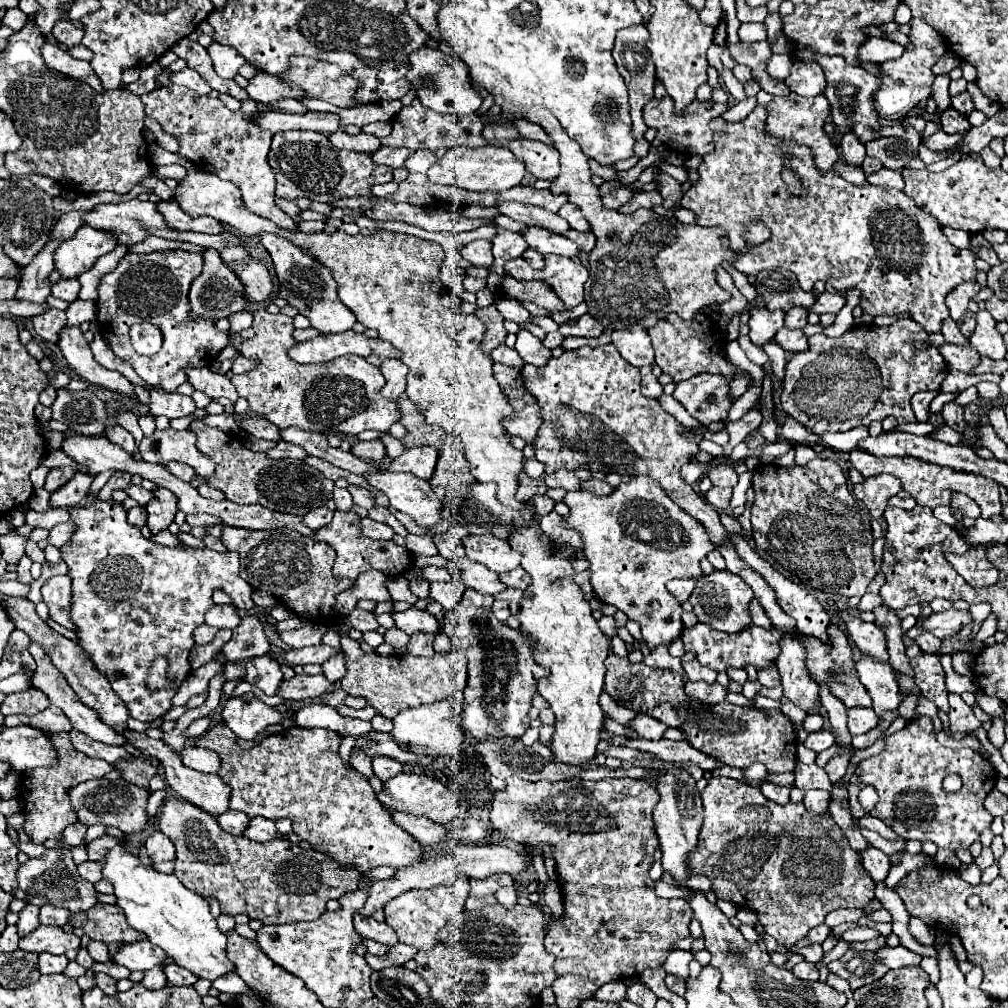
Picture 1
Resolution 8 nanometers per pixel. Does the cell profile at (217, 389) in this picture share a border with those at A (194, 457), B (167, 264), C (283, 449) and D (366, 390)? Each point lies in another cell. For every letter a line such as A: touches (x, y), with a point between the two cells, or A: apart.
A: apart
B: touches (192, 366)
C: apart
D: touches (235, 387)

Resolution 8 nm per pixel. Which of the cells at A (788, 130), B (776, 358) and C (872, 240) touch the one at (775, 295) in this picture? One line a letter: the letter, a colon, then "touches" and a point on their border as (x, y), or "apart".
A: apart
B: apart
C: touches (789, 271)

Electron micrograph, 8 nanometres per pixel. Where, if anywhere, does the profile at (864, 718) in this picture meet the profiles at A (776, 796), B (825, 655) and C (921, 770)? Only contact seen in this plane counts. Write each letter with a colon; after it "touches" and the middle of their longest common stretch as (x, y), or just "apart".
A: apart
B: touches (859, 706)
C: apart

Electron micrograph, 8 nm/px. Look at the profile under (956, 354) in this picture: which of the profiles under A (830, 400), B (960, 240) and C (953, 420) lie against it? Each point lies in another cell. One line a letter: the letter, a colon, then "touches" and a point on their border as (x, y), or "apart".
A: touches (942, 357)
B: apart
C: apart

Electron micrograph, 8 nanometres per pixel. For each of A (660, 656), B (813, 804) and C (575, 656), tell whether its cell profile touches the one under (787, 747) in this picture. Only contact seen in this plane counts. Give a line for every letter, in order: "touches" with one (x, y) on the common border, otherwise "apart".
A: touches (663, 669)
B: apart
C: touches (605, 669)

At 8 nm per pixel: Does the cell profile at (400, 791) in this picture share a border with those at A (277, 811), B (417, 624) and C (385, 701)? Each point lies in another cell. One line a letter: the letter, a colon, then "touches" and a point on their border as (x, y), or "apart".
A: touches (381, 802)
B: apart
C: apart

